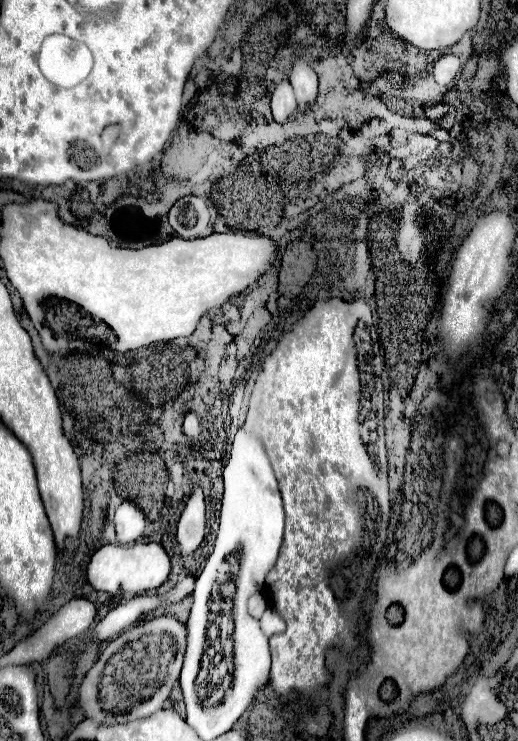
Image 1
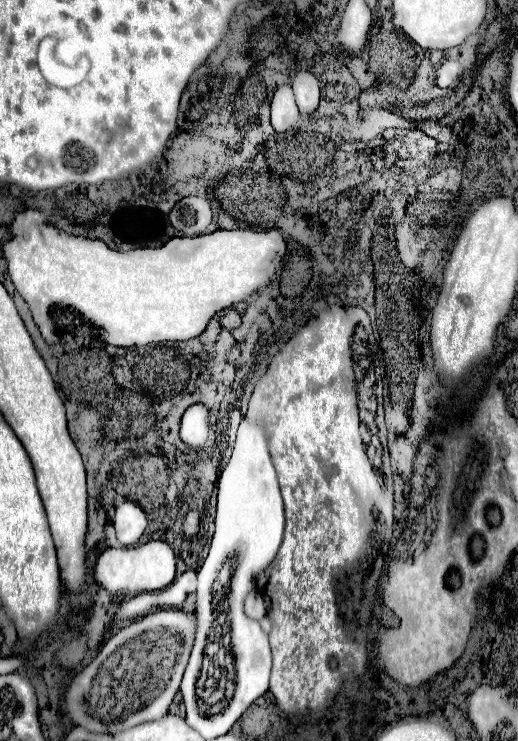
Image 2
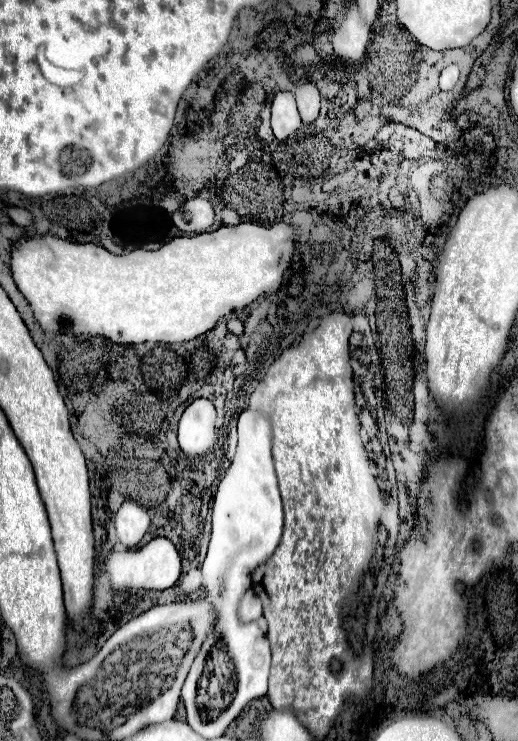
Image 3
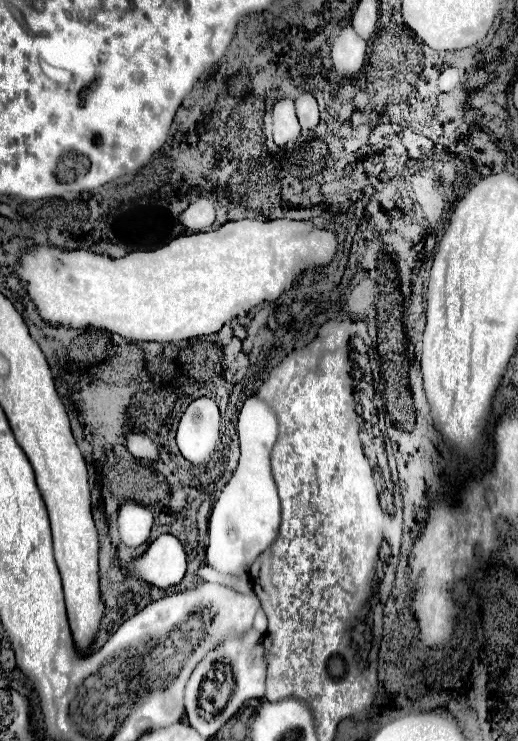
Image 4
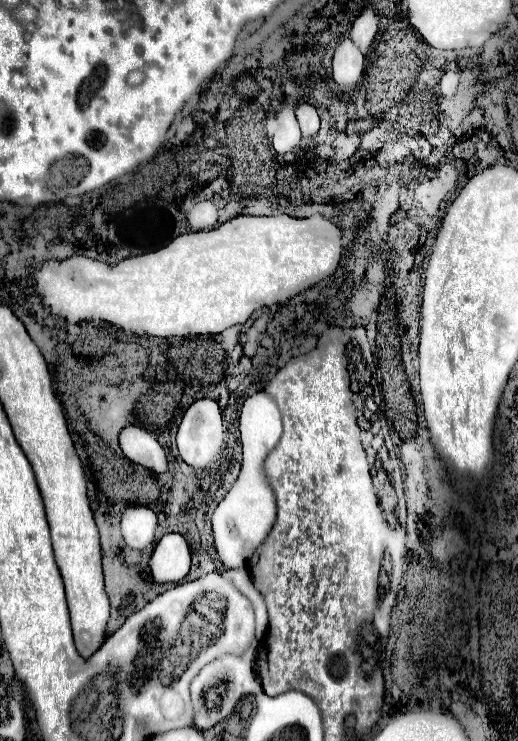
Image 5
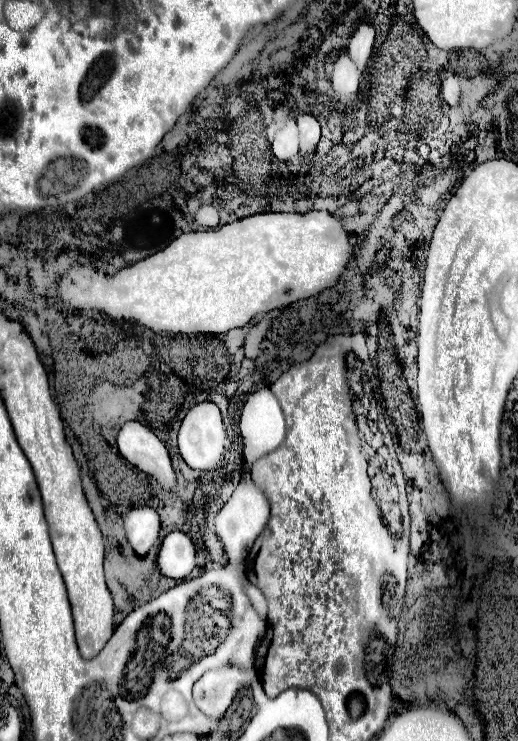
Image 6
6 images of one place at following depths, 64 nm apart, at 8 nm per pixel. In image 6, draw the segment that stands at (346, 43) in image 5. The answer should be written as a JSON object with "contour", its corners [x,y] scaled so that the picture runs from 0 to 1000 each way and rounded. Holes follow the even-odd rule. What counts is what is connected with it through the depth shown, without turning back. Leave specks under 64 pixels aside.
{"contour":[[[660,67],[653,81],[645,84],[645,97],[641,97],[641,119],[649,124],[649,130],[672,140],[680,135],[687,135],[687,124],[691,124],[691,97],[683,84],[672,76],[672,67]]]}

